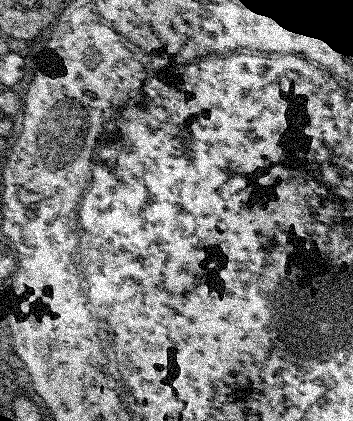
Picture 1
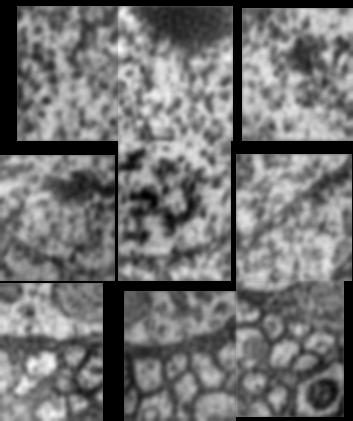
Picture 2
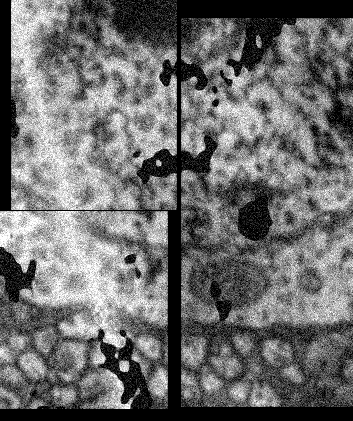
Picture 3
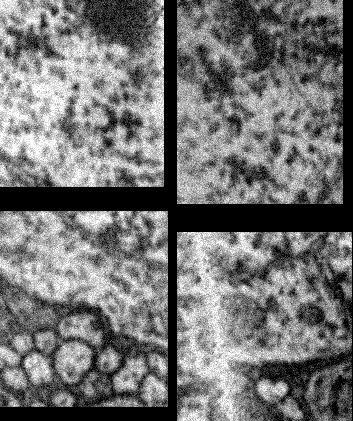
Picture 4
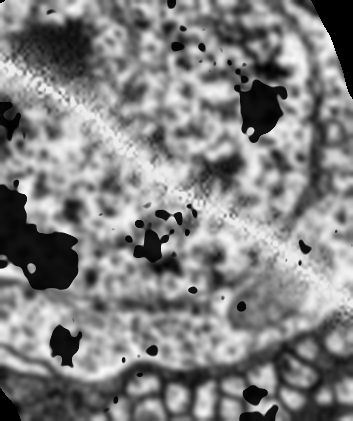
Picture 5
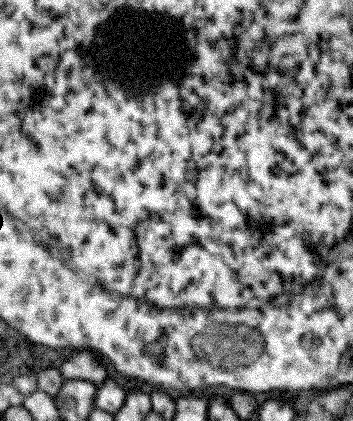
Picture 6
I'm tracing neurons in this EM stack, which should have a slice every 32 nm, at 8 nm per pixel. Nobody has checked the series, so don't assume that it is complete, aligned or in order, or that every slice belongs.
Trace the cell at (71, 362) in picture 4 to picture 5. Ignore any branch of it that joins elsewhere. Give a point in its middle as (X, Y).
(150, 418)

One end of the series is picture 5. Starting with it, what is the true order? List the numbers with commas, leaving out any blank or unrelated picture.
5, 3, 2, 6, 1, 4

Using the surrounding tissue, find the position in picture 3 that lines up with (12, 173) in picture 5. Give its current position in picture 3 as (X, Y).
(61, 69)

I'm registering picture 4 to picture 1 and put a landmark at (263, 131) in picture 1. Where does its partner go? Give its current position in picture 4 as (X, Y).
(285, 102)

